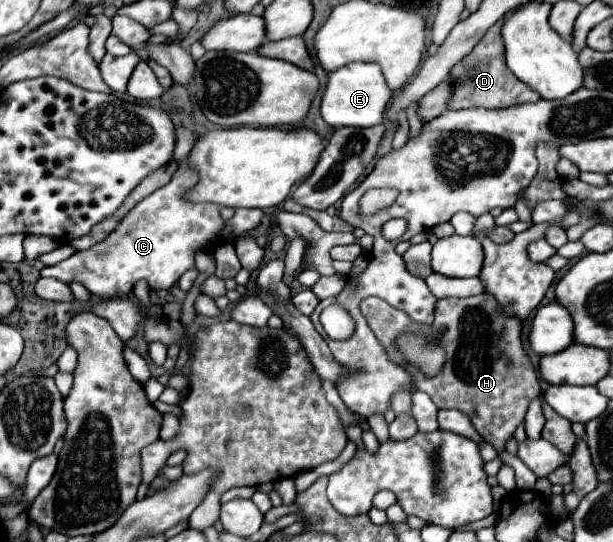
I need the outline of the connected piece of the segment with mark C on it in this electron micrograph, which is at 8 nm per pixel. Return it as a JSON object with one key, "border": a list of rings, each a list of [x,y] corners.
{"border":[[[188,157],[178,161],[178,169],[170,183],[156,189],[134,205],[118,223],[118,227],[100,243],[86,251],[76,251],[72,257],[44,267],[42,277],[54,277],[64,283],[82,283],[100,299],[116,299],[132,293],[138,281],[146,281],[150,289],[168,291],[186,271],[194,269],[198,251],[220,241],[226,221],[220,217],[216,203],[190,203],[186,193],[198,183],[198,173],[190,167]]]}

